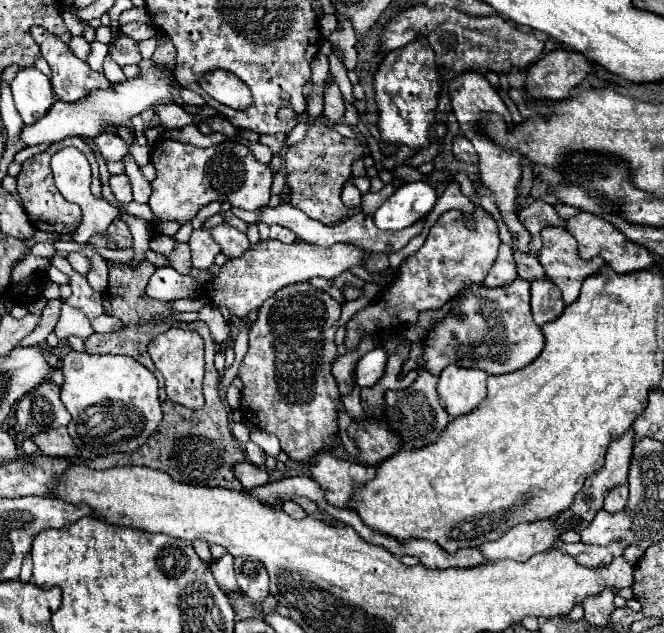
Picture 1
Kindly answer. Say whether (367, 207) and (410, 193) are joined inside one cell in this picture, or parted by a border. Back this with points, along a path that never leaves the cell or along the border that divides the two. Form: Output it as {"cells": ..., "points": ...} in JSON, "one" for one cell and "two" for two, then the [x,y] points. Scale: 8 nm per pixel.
{"cells":"two","points":[[373,216],[374,213],[380,208],[380,205],[382,205],[384,201],[387,201],[397,191],[397,189]]}

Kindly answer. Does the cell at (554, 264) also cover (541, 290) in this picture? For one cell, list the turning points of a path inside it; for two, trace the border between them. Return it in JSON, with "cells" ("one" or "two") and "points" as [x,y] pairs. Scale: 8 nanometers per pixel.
{"cells":"two","points":[[547,278],[550,278],[550,281],[553,281],[558,286],[558,289],[560,289],[560,291],[562,292],[562,297],[565,306]]}

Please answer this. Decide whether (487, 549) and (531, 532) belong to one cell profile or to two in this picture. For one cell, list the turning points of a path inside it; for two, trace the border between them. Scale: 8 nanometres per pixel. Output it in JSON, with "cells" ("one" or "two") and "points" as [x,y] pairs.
{"cells":"one","points":[[505,550]]}

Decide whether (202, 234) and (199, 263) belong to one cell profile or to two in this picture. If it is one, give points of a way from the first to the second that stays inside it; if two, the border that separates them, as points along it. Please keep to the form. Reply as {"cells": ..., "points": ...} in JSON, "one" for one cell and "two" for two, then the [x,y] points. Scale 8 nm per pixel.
{"cells":"one","points":[[198,245]]}

